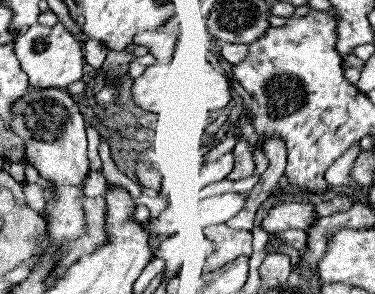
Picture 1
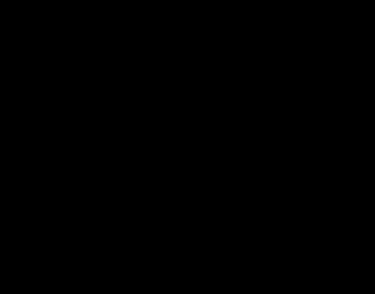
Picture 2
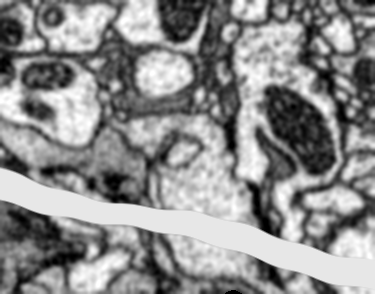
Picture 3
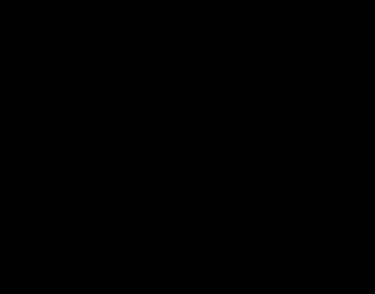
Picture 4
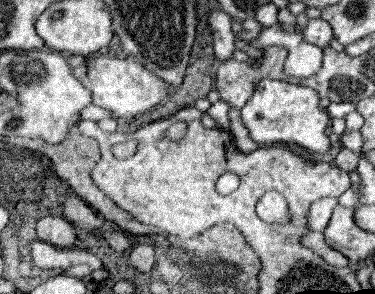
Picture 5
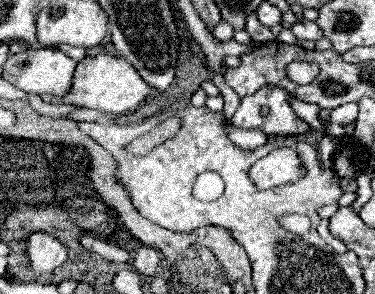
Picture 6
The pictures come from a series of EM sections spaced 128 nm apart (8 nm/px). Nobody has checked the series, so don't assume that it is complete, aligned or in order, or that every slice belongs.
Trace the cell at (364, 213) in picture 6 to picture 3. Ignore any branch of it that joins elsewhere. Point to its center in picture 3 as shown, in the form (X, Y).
(342, 200)

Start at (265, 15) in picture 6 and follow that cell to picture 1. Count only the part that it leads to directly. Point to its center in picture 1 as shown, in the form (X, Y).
(241, 26)

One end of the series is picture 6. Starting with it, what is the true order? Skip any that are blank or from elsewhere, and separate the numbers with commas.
6, 5, 3, 1

